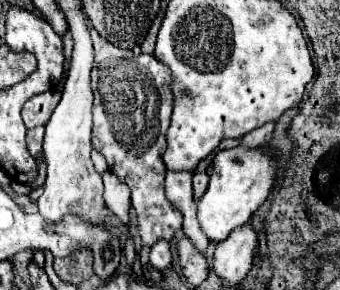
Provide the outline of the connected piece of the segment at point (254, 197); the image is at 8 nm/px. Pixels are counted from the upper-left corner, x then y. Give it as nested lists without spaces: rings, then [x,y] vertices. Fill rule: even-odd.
[[[236,146],[232,150],[218,152],[212,160],[212,176],[208,190],[198,200],[198,224],[200,230],[208,236],[208,240],[222,242],[234,228],[244,226],[258,210],[258,206],[268,198],[274,174],[276,166],[266,150],[246,150],[242,146]]]

